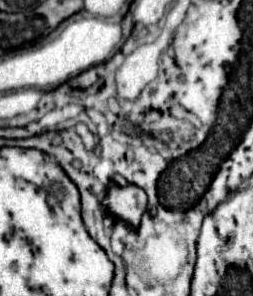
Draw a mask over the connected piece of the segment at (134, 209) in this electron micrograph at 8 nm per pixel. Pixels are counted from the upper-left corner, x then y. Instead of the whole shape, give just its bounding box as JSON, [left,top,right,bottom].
[102,184,146,230]

